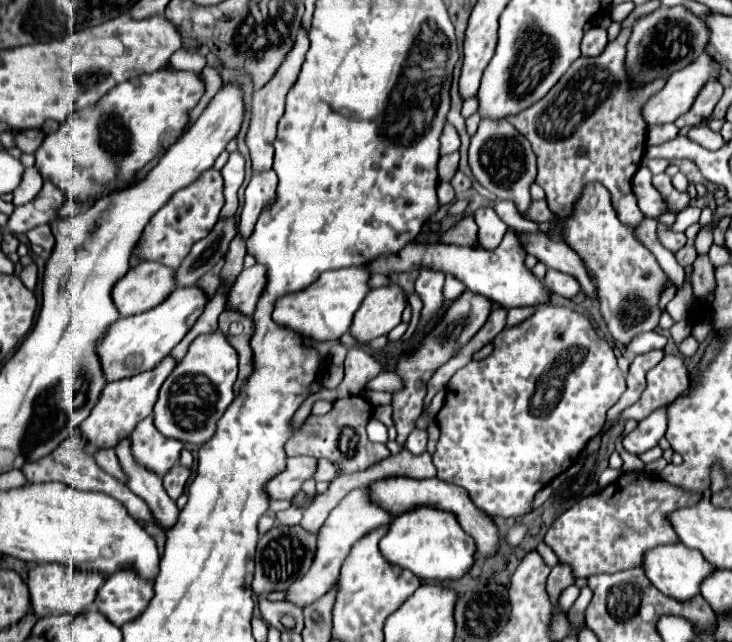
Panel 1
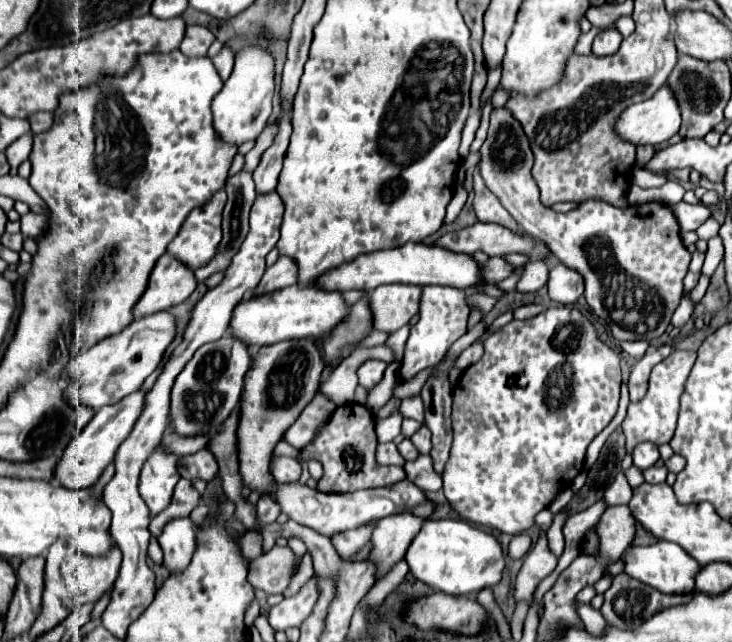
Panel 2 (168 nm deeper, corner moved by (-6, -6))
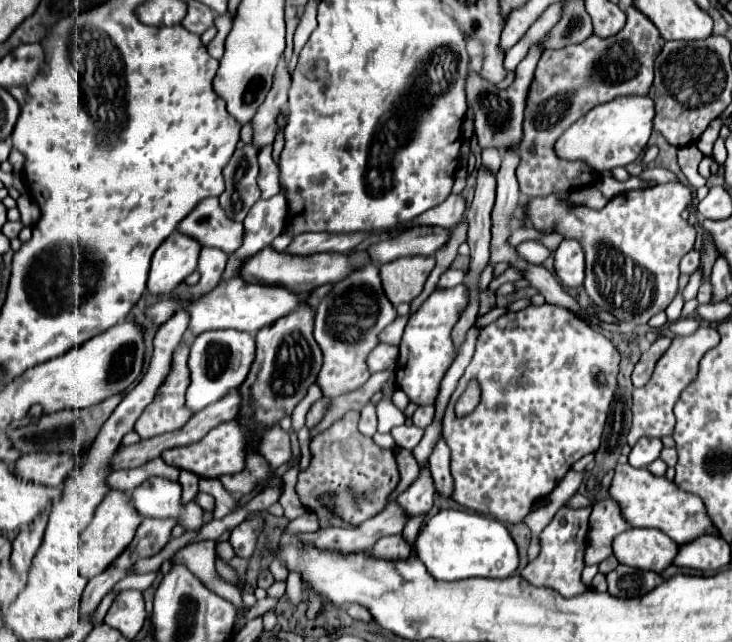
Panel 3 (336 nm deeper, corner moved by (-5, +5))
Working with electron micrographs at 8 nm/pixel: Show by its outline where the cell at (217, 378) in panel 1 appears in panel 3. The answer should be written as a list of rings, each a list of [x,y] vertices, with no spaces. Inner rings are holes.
[[[213,331],[197,335],[189,353],[191,383],[187,387],[187,409],[197,413],[207,405],[225,397],[231,389],[237,389],[237,385],[245,381],[245,373],[249,373],[253,353],[255,353],[255,341],[251,333]]]

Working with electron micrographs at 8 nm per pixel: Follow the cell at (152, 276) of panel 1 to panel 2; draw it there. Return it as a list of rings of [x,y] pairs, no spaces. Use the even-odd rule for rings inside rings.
[[[164,254],[150,274],[146,292],[134,306],[134,316],[156,314],[184,302],[196,290],[196,284],[194,272],[184,262]]]

